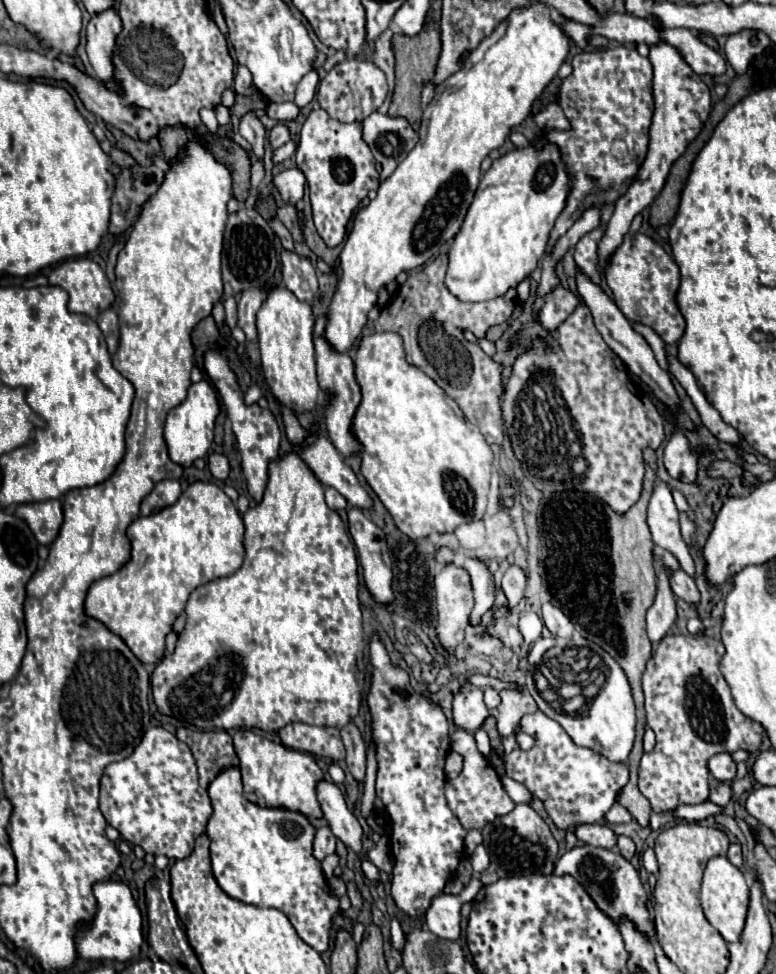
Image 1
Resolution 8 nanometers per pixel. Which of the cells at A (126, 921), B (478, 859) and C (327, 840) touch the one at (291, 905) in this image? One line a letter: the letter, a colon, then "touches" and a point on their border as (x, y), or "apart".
A: apart
B: apart
C: touches (312, 848)

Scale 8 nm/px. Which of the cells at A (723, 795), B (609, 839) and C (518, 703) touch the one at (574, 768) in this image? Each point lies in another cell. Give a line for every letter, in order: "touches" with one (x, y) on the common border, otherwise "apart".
A: apart
B: touches (587, 823)
C: touches (523, 715)

